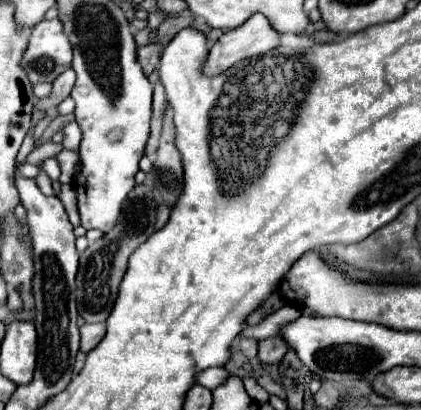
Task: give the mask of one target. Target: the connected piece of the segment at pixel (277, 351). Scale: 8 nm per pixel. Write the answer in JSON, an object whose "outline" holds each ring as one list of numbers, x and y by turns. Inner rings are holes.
{"outline":[[269,337,259,341,259,359,263,363,277,363,287,353,287,345,281,337]]}

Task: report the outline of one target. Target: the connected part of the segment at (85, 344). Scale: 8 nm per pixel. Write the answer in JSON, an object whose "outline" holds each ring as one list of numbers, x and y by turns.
{"outline":[[85,323,81,329,81,351,89,353,105,337,105,323]]}

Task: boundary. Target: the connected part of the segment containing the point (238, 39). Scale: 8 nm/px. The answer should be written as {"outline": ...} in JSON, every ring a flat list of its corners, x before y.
{"outline":[[255,13,241,27,223,33,217,39,217,43,209,49,207,61,203,63,203,73,209,77,225,73,229,67,243,59,275,49,277,43,279,33,271,29,269,21,261,13]]}

